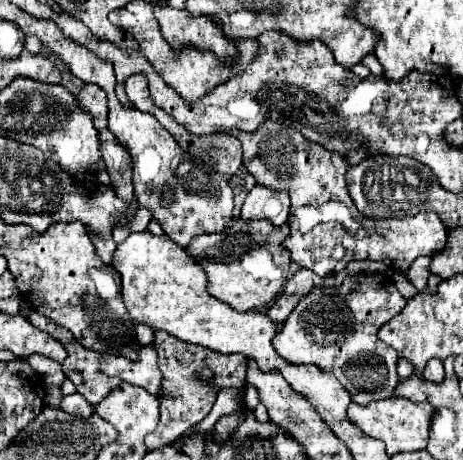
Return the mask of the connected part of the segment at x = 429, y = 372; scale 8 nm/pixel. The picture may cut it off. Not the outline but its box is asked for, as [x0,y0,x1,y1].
[422,359,442,383]

